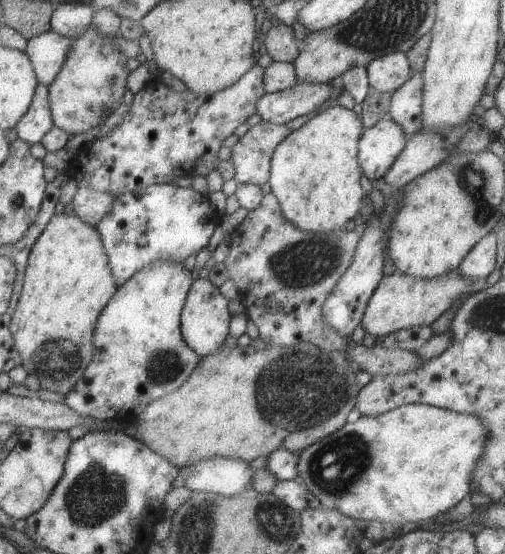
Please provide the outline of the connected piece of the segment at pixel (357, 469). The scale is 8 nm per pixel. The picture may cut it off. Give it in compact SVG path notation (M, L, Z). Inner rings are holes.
M407 404L392 410L386 411L376 416L359 416L354 422L345 422L343 427L314 441L311 445L298 452L297 475L302 484L318 499L319 505L337 510L347 517L363 519L363 521L377 520L389 522L390 524L418 523L426 519L432 519L436 515L443 514L447 509L451 509L462 497L470 493L470 477L473 466L484 451L484 441L486 432L480 418L474 415L456 414L445 408L436 408L427 404Z

